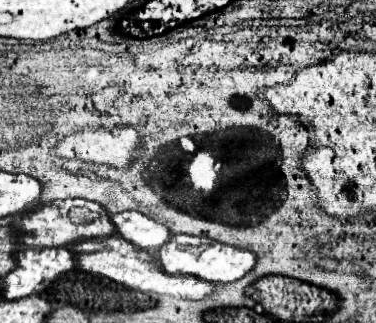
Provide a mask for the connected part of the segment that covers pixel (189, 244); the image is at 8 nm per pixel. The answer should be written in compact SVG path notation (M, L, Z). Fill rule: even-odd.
M176 234L170 238L168 244L164 244L156 256L162 262L162 268L168 274L192 274L198 276L206 282L236 282L244 278L258 262L258 256L246 248L230 246L230 244L220 244L216 240L210 240L208 236L188 236L188 234Z

